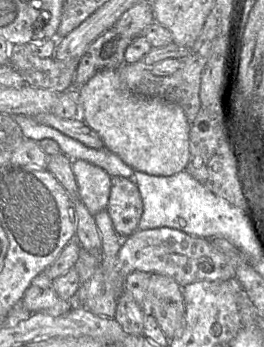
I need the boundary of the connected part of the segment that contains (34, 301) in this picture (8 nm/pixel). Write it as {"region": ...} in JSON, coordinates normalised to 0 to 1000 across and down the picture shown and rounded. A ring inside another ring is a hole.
{"region":[[[167,784],[133,795],[76,865],[91,890],[110,899],[250,902],[288,882],[280,867],[250,867],[212,847],[197,810]]]}

